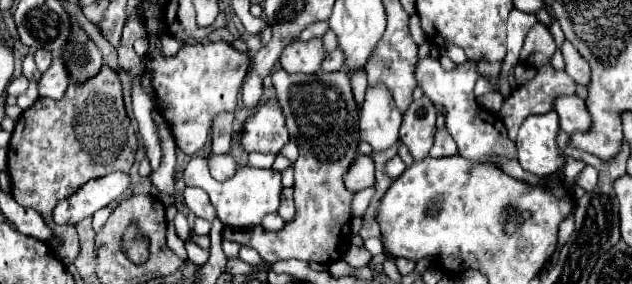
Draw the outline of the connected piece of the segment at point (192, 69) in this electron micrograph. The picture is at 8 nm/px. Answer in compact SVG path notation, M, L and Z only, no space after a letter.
M151 38L151 46L145 56L147 72L153 74L157 110L171 126L177 148L193 156L203 148L209 136L211 118L223 110L237 108L239 90L247 74L247 56L231 44L211 44L209 48L183 46L173 58L163 58L159 48L159 38Z

